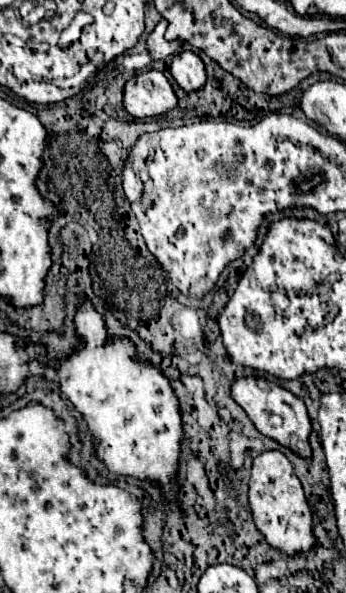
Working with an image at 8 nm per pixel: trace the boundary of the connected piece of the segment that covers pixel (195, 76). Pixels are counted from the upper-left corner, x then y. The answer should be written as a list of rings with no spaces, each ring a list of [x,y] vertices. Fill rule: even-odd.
[[[181,51],[175,55],[171,63],[171,75],[179,83],[181,89],[189,91],[199,91],[205,87],[207,81],[207,71],[201,61],[201,57],[193,51]]]

